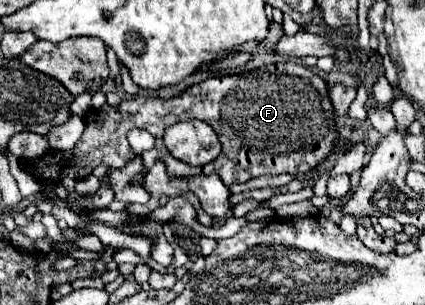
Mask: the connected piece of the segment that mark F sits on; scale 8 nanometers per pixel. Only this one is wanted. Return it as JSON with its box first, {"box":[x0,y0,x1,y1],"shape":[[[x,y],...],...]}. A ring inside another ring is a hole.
{"box":[23,60,337,186],"shape":[[[291,60],[269,64],[251,72],[207,78],[205,82],[193,84],[179,96],[167,100],[157,96],[131,96],[125,98],[119,108],[103,104],[99,110],[85,114],[85,126],[85,134],[73,150],[49,150],[49,154],[35,162],[23,162],[25,168],[39,176],[41,182],[53,184],[59,184],[65,176],[81,180],[89,176],[99,164],[121,168],[131,158],[135,158],[135,152],[127,142],[127,132],[131,128],[147,128],[147,132],[155,136],[157,144],[153,150],[141,154],[145,170],[149,170],[155,160],[163,158],[169,174],[173,176],[217,172],[221,180],[231,186],[265,174],[275,176],[283,172],[309,172],[319,166],[321,158],[329,156],[337,142],[335,110],[329,100],[327,82],[315,68],[307,68]],[[189,118],[205,120],[221,142],[221,154],[211,164],[201,168],[193,168],[173,158],[163,144],[163,132],[169,126]]]}

